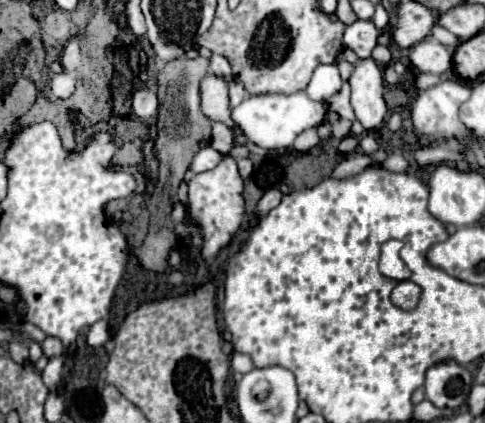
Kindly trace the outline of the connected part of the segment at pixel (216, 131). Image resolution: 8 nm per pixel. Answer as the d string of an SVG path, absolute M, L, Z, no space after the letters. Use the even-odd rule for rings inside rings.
M216 122L216 124L212 126L212 148L220 150L222 154L228 154L230 148L232 148L232 144L234 144L232 130L230 130L226 124Z

